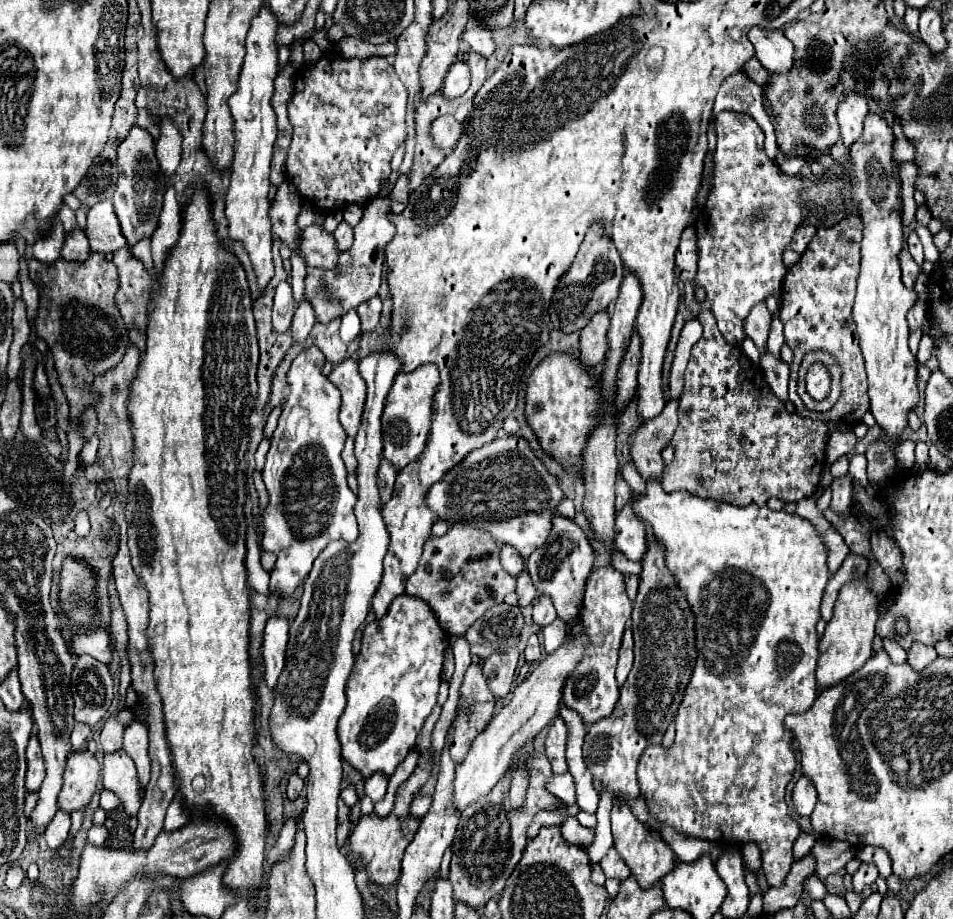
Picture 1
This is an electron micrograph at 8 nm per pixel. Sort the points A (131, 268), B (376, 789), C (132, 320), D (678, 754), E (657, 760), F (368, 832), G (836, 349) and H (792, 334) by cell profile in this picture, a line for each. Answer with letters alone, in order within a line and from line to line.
A C
B
D E
F
G H

